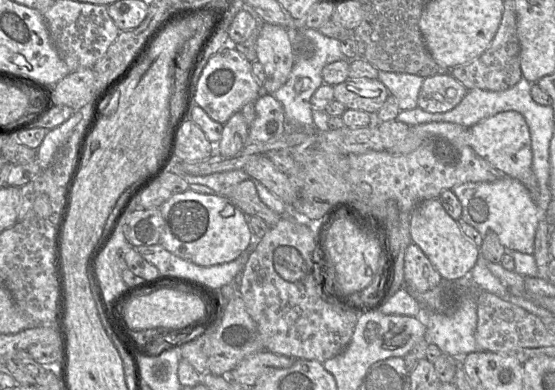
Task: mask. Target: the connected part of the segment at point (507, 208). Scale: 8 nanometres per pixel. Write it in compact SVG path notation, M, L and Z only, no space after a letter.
M504 176L496 182L467 182L451 190L461 203L461 218L478 230L483 239L489 231L493 231L506 249L525 254L534 253L538 226L537 206L520 181Z

